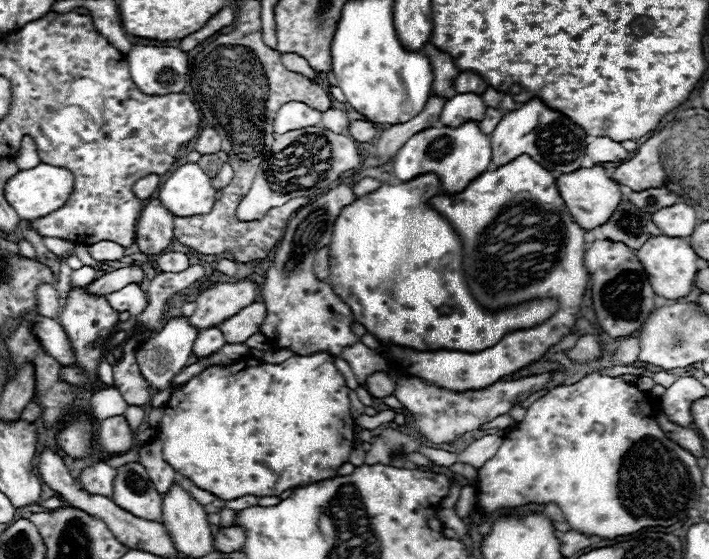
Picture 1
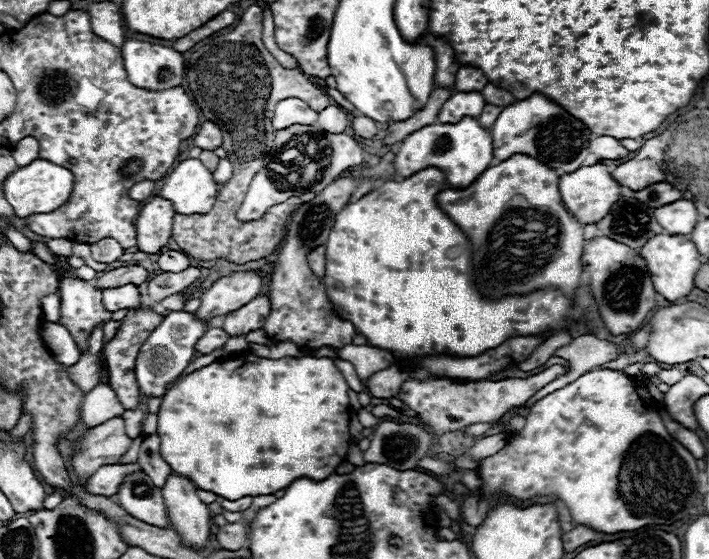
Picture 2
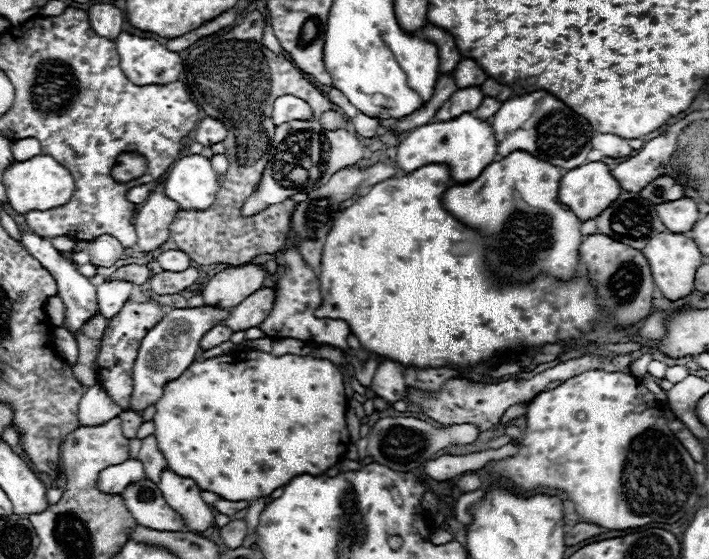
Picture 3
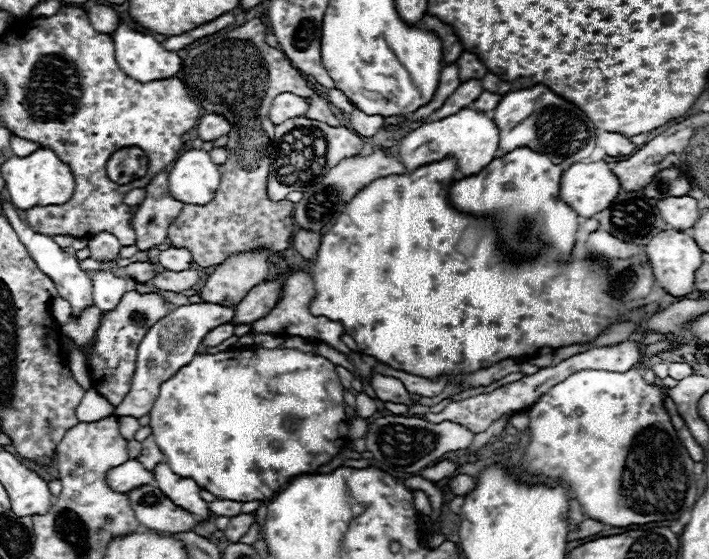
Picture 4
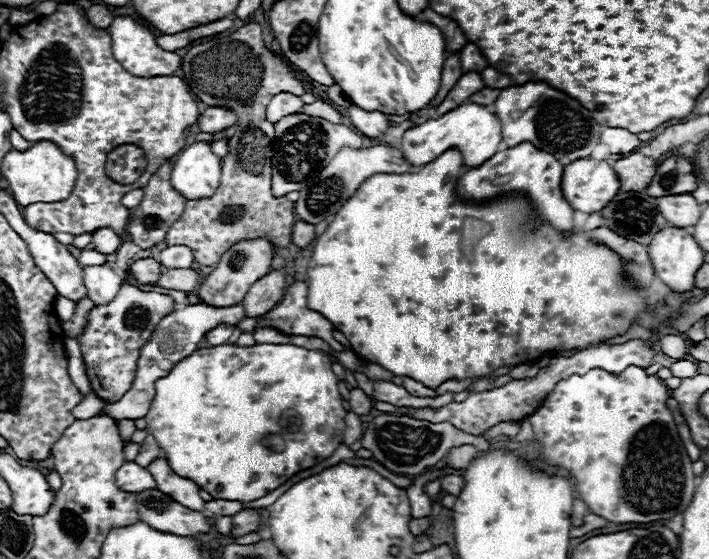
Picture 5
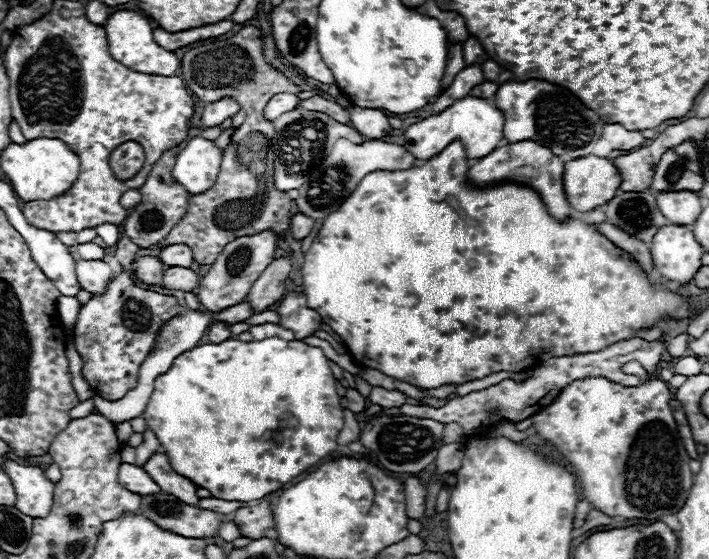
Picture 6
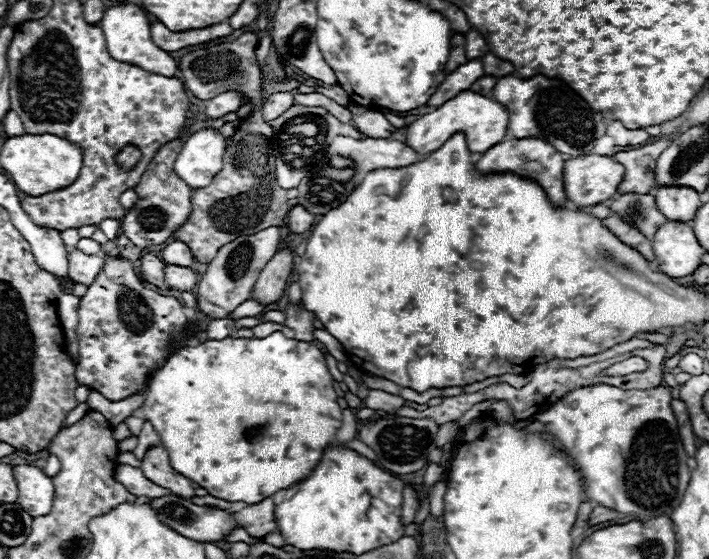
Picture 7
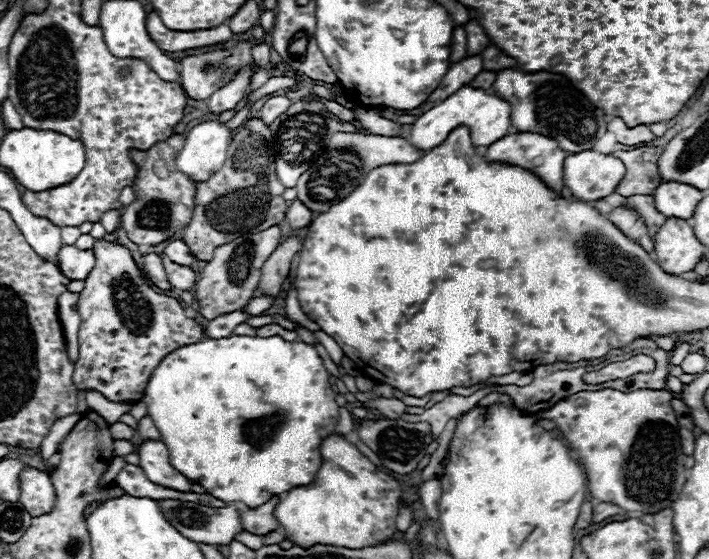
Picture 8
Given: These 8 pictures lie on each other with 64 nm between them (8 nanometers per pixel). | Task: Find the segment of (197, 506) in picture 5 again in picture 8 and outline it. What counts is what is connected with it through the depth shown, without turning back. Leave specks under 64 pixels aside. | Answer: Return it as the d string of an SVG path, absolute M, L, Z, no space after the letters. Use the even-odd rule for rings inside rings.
M146 440L140 444L140 468L146 472L154 484L174 488L180 492L190 492L190 480L172 468L170 450L162 440Z

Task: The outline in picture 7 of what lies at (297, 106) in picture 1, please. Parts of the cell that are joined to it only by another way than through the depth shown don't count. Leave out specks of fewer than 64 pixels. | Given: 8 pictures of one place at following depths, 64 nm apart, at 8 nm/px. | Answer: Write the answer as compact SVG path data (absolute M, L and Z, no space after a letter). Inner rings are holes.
M290 92L272 94L262 106L262 116L266 122L270 122L270 120L278 118L282 112L286 112L290 106L294 106L294 96Z

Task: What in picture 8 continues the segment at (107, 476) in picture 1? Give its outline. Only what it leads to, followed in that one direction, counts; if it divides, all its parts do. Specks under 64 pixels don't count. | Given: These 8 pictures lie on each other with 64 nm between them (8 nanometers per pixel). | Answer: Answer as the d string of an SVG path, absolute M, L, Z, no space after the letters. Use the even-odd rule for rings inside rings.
M126 464L120 474L116 476L116 484L128 492L130 496L146 496L152 500L184 500L184 502L198 502L198 504L206 504L212 508L222 508L224 502L214 498L212 494L194 494L194 492L178 492L172 488L164 488L158 486L154 482L150 482L146 478L146 474L142 472L140 466L134 464Z

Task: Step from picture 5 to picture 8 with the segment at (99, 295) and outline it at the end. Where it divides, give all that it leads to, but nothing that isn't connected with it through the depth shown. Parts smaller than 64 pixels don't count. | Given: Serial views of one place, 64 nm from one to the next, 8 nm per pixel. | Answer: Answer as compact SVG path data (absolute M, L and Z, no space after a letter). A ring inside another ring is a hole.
M62 244L58 250L58 262L60 270L70 280L84 280L94 266L94 254L90 250L80 250L76 246Z

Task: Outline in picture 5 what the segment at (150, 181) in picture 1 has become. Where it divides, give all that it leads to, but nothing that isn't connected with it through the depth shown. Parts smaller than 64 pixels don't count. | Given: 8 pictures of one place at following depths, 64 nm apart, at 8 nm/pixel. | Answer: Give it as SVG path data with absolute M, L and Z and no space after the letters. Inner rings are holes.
M138 188L138 190L130 190L130 192L126 192L124 196L122 196L122 206L126 206L126 208L134 208L134 206L138 206L140 202L142 202L142 196L144 196L144 192Z

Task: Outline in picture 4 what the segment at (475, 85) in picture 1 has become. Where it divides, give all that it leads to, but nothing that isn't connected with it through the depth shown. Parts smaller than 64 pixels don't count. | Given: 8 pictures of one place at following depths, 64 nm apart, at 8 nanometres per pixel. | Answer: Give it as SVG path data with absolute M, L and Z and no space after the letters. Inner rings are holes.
M462 52L462 56L458 58L458 74L460 80L470 80L470 78L478 78L482 80L486 76L488 68L480 62L480 58L472 52Z

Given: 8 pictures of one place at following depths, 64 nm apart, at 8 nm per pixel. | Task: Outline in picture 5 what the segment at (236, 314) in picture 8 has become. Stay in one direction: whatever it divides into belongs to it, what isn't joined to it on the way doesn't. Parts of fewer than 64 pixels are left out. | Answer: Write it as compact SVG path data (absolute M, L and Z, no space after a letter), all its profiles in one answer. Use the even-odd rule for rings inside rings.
M218 324L216 328L212 328L212 330L206 334L206 340L208 340L212 346L224 344L224 342L228 342L232 330L234 330L234 326L230 326L230 324Z

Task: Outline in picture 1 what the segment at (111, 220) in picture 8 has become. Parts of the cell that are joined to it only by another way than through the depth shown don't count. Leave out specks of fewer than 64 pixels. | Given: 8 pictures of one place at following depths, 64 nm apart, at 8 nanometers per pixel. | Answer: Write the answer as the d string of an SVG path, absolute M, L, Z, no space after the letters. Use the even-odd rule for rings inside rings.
M102 240L98 244L88 246L90 254L98 262L110 262L110 260L120 260L124 256L124 248L112 240Z

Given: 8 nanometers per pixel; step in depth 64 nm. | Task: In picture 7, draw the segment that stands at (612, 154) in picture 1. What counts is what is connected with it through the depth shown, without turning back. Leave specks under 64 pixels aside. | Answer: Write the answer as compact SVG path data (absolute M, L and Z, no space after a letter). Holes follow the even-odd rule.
M612 120L606 128L606 134L610 134L618 146L638 146L638 144L644 144L650 138L644 128L628 130L628 128L622 126L620 120Z

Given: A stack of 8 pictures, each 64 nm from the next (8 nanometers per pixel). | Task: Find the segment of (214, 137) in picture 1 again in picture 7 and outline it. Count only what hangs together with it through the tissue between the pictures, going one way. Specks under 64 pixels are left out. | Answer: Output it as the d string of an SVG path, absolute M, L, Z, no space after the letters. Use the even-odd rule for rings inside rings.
M228 90L228 92L222 92L214 98L208 100L208 106L206 106L206 116L210 118L220 118L232 110L238 110L240 108L240 92L238 90Z

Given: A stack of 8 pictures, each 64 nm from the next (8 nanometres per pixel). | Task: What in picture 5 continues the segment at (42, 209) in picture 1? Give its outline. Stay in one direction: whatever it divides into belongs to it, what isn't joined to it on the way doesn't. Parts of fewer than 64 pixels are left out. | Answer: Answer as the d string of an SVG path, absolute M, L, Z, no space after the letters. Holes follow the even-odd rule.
M40 140L28 150L10 150L2 158L2 176L8 180L8 188L18 200L18 204L28 206L34 202L58 202L66 200L70 196L74 182L76 182L76 162L72 156L66 156L54 142L50 140Z

